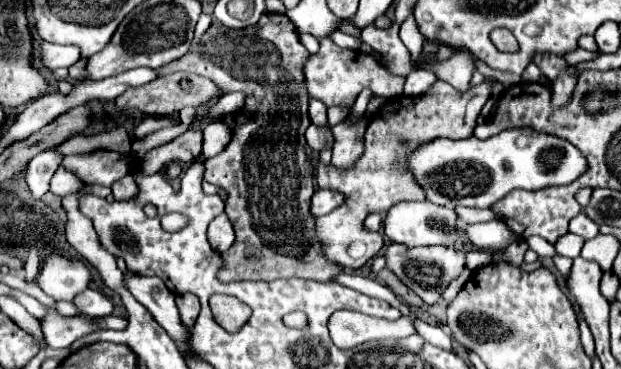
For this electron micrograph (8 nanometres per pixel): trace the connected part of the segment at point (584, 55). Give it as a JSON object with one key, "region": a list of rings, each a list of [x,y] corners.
{"region":[[[578,48],[578,50],[574,50],[566,56],[568,64],[580,64],[580,62],[588,62],[588,60],[594,60],[594,58],[598,58],[598,52],[588,52],[588,50],[582,50],[582,48]]]}

